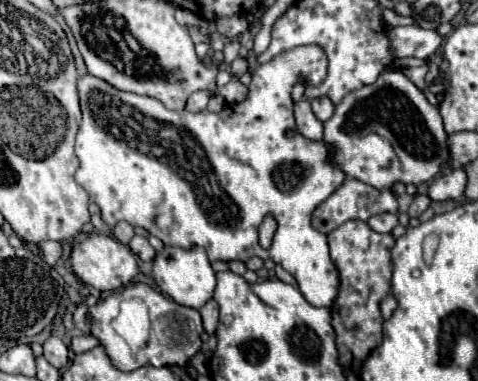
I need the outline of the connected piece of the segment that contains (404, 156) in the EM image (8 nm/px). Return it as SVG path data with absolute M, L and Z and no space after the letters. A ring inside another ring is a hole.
M387 69L379 75L379 79L371 85L365 85L361 89L355 89L347 93L341 103L337 103L333 117L325 123L325 135L323 141L337 147L333 159L335 163L345 171L345 175L355 177L363 183L369 183L373 187L391 187L393 183L425 183L431 181L437 173L443 171L443 167L449 161L449 147L447 147L447 133L443 129L443 119L439 115L439 109L431 105L423 91L417 89L399 69Z

